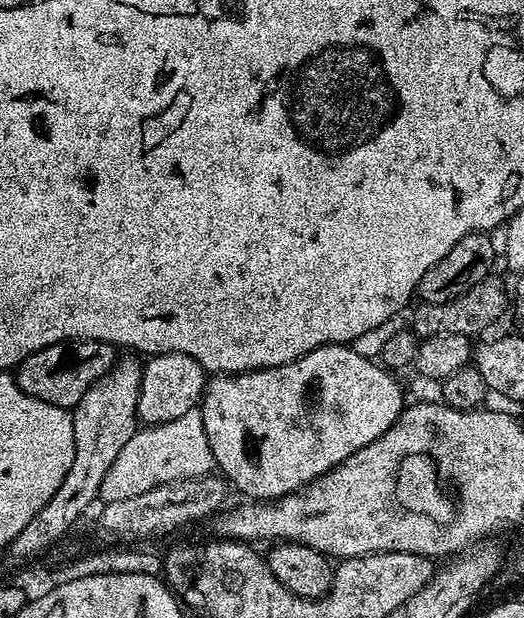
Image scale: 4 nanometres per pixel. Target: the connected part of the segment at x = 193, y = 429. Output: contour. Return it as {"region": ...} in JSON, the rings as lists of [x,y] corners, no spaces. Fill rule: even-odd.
{"region":[[[199,407],[186,411],[174,421],[144,426],[144,488],[136,488],[138,494],[157,488],[160,484],[170,484],[173,480],[193,480],[196,476],[206,476],[213,471],[210,442],[206,442],[206,426],[202,424]]]}

